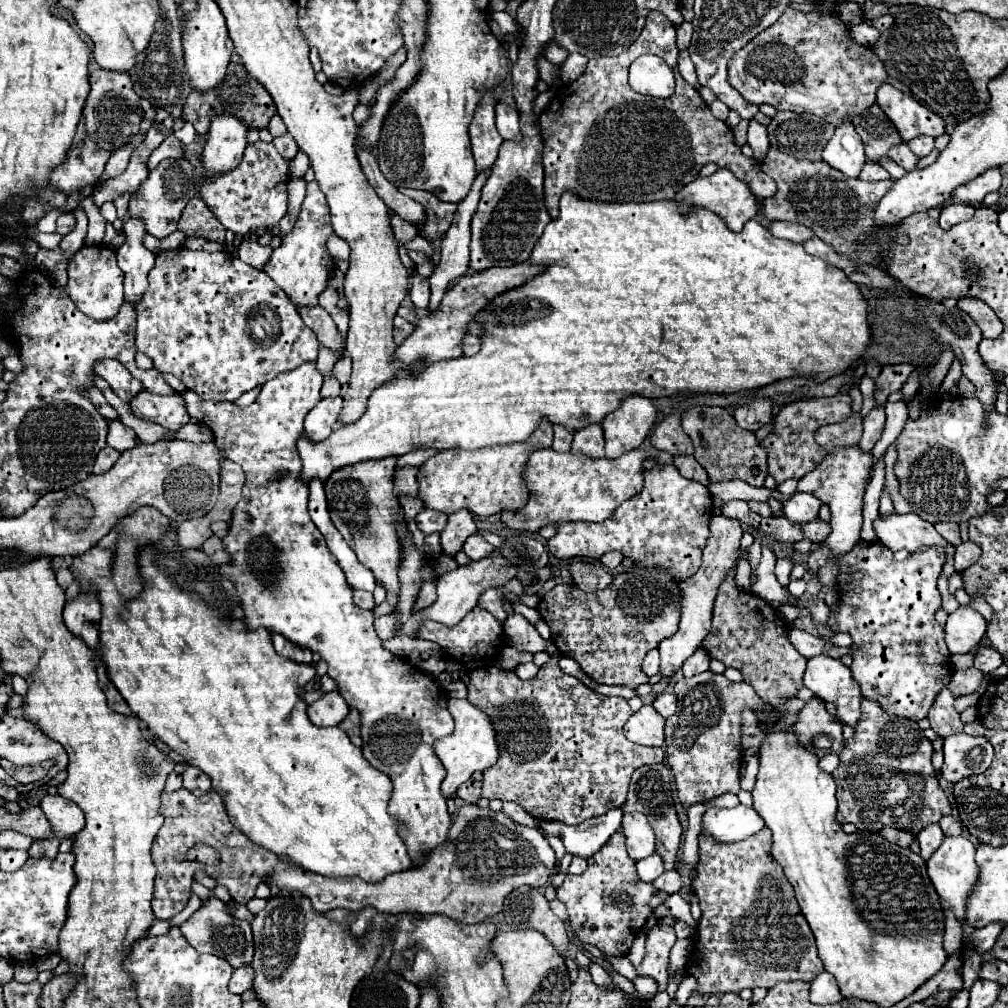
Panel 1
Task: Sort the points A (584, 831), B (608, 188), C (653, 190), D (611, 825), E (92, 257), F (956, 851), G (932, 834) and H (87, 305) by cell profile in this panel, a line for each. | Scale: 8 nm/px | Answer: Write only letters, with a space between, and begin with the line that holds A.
A D
B C
E H
F
G

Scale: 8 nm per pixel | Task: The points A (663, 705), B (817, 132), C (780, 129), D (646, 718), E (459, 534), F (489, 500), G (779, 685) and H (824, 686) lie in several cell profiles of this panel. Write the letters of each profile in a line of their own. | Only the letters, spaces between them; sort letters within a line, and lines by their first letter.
A
B C
D
E
F
G
H

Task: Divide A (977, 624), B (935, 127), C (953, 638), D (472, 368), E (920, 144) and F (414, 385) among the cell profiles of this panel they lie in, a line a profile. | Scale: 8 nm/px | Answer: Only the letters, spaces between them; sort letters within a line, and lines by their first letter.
A C
B
D F
E

